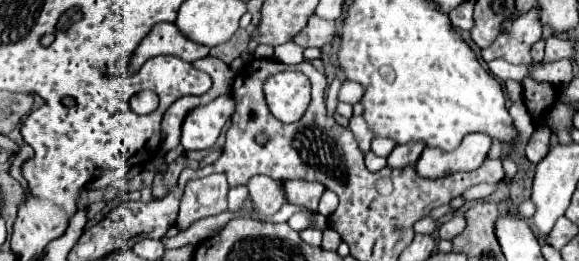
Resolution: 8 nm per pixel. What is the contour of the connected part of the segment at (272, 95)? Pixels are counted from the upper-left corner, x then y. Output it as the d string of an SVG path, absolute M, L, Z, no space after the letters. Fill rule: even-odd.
M286 71L270 75L264 83L270 113L282 123L298 121L310 103L310 81L304 73Z

